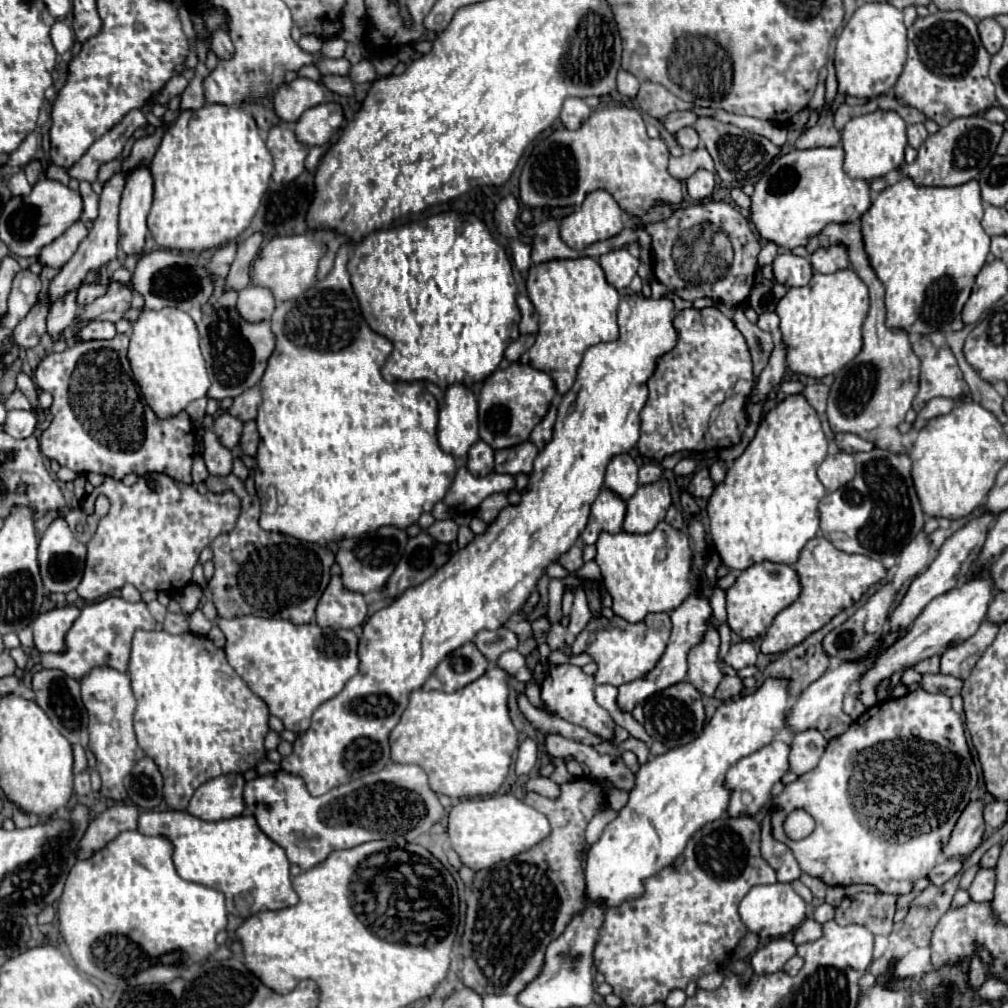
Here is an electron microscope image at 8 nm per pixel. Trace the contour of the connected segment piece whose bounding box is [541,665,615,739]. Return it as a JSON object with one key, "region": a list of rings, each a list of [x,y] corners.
{"region":[[[575,665],[553,667],[541,683],[541,699],[543,699],[543,703],[549,711],[553,711],[557,717],[561,717],[569,723],[581,725],[581,727],[589,729],[591,733],[601,735],[603,739],[611,739],[615,723],[613,723],[611,715],[603,707],[597,705],[594,691],[595,681],[593,681],[593,676],[583,673]]]}

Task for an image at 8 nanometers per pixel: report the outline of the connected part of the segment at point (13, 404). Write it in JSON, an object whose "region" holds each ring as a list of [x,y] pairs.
{"region":[[[15,389],[15,391],[9,395],[9,399],[5,401],[5,407],[7,407],[7,411],[13,411],[13,409],[31,409],[27,397],[25,397],[19,389]]]}

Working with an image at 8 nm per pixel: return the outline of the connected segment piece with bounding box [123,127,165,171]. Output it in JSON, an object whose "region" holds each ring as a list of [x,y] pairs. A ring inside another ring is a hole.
{"region":[[[159,127],[151,137],[145,137],[145,139],[137,139],[133,143],[133,149],[131,149],[131,155],[127,157],[127,161],[123,163],[123,171],[139,165],[139,163],[147,163],[153,155],[155,155],[155,149],[159,147],[159,141],[161,141],[161,135],[165,133],[165,127]]]}

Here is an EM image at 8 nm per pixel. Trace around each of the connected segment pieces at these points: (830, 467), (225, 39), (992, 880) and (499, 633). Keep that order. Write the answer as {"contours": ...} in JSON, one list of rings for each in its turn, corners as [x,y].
{"contours":[[[[837,451],[825,457],[825,461],[817,469],[817,477],[825,485],[827,491],[835,491],[855,477],[855,465],[857,463],[853,455]]],[[[223,27],[211,31],[211,49],[217,53],[219,59],[229,59],[233,55],[233,43]]],[[[979,869],[977,877],[973,879],[973,883],[969,887],[971,899],[973,901],[991,901],[993,891],[995,891],[995,883],[997,883],[995,869]]],[[[501,627],[497,631],[483,629],[475,637],[475,645],[491,665],[497,665],[497,659],[499,659],[501,653],[517,647],[517,637],[515,637],[513,631],[509,631],[505,627]]]]}

